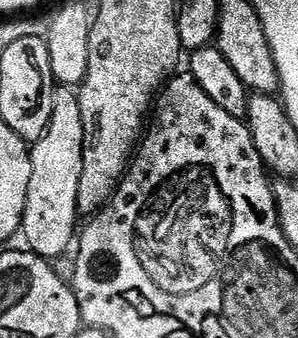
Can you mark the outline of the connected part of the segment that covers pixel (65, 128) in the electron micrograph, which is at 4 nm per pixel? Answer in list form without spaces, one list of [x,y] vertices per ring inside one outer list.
[[[57,87],[54,114],[50,114],[50,126],[46,134],[42,134],[42,138],[31,145],[30,151],[32,169],[30,190],[26,194],[22,236],[28,239],[27,247],[37,256],[53,258],[52,256],[62,255],[68,247],[73,247],[74,237],[78,232],[76,206],[78,182],[82,179],[84,131],[80,97],[71,87]]]

